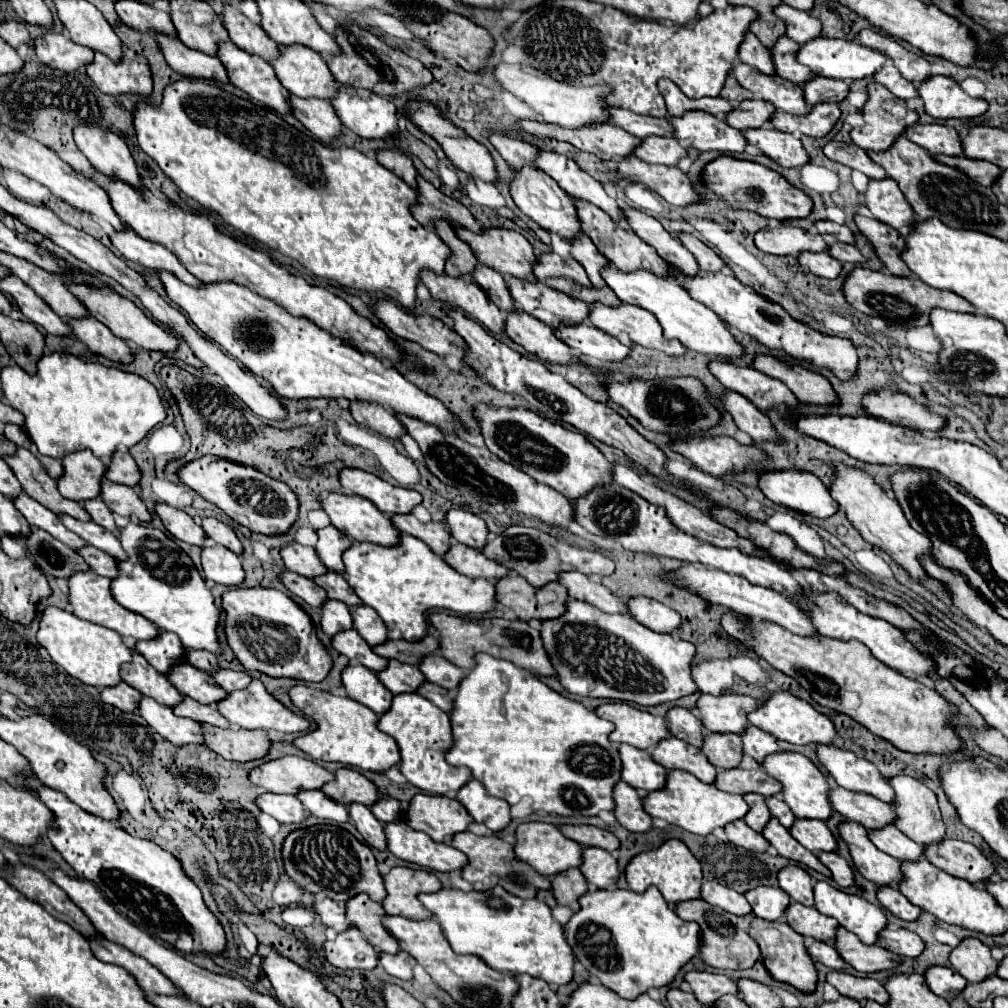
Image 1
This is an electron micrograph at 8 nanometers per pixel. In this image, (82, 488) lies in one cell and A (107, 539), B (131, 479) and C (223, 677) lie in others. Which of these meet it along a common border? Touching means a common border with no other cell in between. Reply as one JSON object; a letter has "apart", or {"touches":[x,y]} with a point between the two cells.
{"A":"apart","B":{"touches":[106,470]},"C":"apart"}

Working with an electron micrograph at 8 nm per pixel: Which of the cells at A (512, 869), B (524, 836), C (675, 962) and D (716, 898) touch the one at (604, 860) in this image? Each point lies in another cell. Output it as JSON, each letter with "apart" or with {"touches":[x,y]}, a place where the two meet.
{"A":"apart","B":{"touches":[582,857]},"C":{"touches":[602,889]},"D":"apart"}

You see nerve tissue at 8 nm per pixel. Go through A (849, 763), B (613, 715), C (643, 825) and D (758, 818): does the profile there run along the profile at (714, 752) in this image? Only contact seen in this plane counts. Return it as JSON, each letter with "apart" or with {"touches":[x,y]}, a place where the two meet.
{"A":"apart","B":"apart","C":"apart","D":"apart"}

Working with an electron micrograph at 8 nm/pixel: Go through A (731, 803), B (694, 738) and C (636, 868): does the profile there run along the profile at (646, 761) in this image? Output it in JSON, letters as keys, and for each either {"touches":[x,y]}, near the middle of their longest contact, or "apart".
{"A":{"touches":[661,787]},"B":"apart","C":"apart"}

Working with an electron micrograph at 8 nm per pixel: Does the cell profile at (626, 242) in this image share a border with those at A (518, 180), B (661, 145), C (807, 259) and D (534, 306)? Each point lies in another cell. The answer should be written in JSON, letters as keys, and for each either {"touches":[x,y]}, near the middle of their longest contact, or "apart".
{"A":{"touches":[577,216]},"B":"apart","C":"apart","D":"apart"}

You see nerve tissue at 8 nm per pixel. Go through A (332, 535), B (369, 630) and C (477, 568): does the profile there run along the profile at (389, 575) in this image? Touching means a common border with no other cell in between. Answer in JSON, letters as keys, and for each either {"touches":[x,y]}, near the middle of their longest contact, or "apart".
{"A":{"touches":[342,558]},"B":{"touches":[377,613]},"C":{"touches":[464,574]}}

